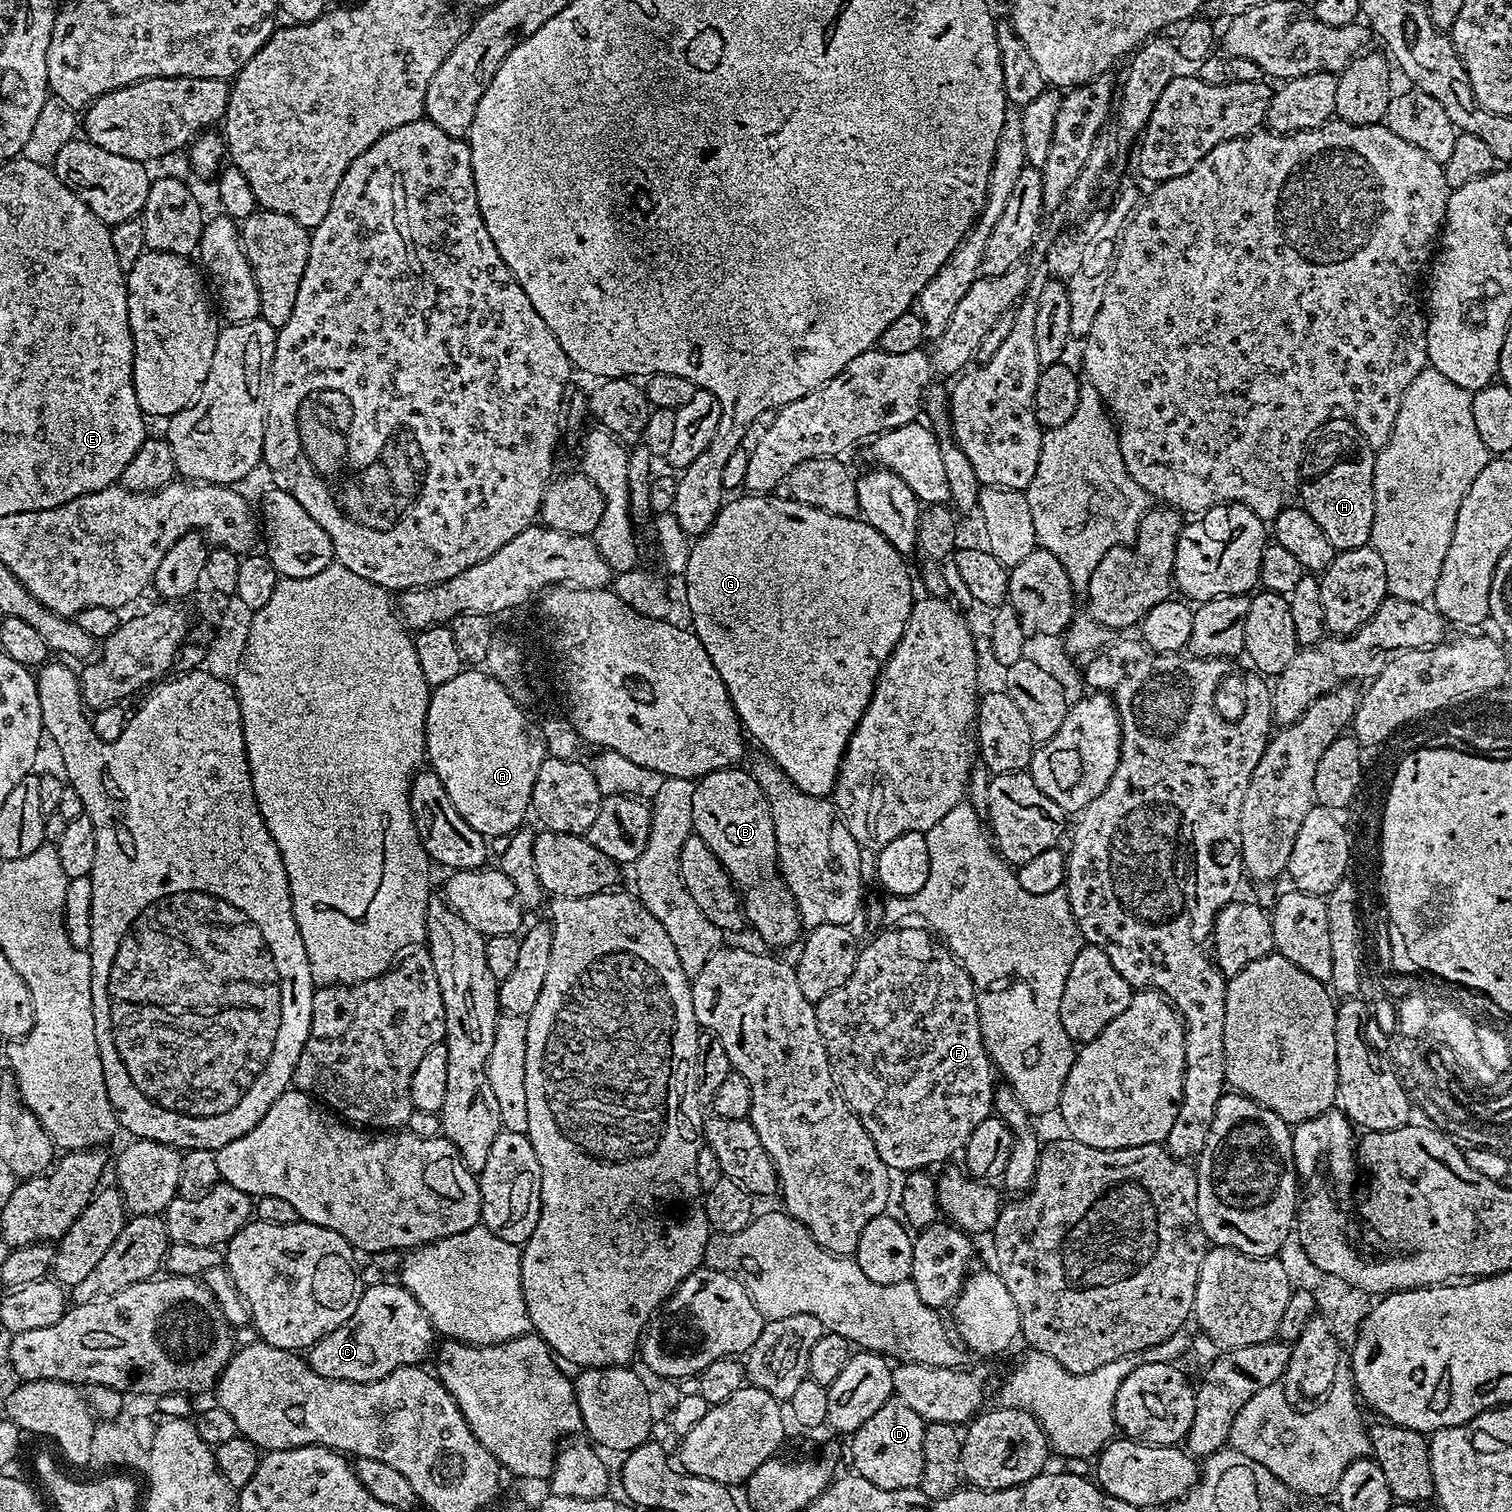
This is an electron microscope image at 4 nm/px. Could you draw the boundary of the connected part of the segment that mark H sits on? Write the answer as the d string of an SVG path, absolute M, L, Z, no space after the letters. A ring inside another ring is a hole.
M1364 452L1360 460L1352 460L1352 464L1340 464L1336 472L1328 472L1324 480L1316 480L1312 488L1299 488L1298 496L1302 507L1318 522L1322 534L1330 538L1330 542L1339 551L1365 547L1372 539L1372 523L1374 522L1374 466L1376 452Z

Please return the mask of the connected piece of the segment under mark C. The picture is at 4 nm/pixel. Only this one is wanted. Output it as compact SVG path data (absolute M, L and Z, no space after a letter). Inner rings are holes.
M383 1282L365 1287L358 1298L358 1306L354 1306L354 1314L350 1314L350 1318L346 1318L346 1322L342 1322L338 1330L330 1330L330 1334L326 1334L317 1344L307 1349L306 1359L314 1374L322 1374L322 1378L338 1378L355 1384L365 1384L371 1380L383 1380L399 1368L419 1365L420 1359L428 1351L433 1351L432 1336L434 1337L432 1322L422 1306L418 1306L414 1294L406 1291L399 1282Z

